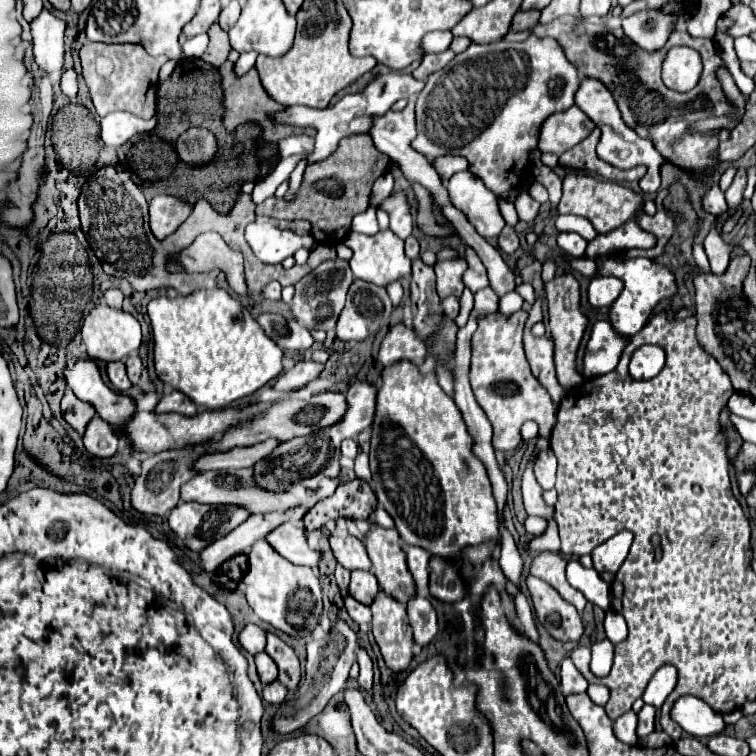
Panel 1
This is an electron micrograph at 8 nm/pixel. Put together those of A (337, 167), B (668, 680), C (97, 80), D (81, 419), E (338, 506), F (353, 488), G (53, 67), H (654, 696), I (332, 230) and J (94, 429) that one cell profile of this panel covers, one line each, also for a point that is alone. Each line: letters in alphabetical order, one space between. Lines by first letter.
A I
B H
C
D
E F
G
J

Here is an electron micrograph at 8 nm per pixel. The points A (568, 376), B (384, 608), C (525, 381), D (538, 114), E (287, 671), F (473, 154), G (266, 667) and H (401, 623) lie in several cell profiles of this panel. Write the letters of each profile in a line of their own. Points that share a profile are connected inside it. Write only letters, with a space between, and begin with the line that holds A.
A
B H
C
D F
E
G

